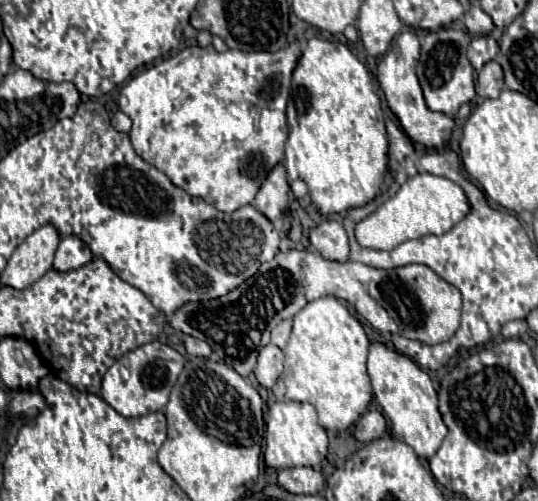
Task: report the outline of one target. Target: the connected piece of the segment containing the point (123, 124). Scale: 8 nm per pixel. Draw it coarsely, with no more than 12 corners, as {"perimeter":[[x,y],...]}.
{"perimeter":[[117,111],[111,119],[113,129],[129,133],[131,119]]}

